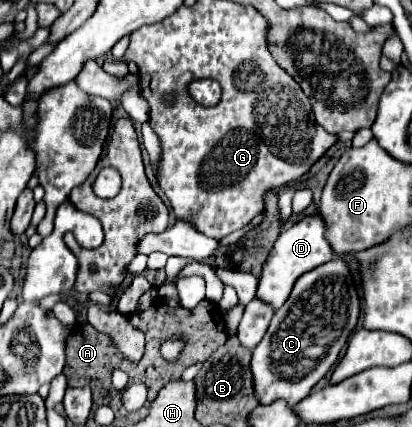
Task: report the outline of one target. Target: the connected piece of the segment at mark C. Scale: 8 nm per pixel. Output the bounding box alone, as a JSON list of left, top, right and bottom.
[251,259,359,407]

